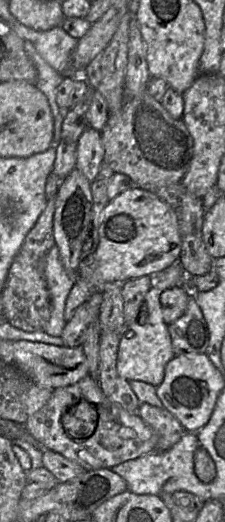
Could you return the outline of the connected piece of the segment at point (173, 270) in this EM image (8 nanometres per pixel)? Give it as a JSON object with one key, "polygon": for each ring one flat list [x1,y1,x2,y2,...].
{"polygon":[[176,261,151,280,151,288,145,296,142,311,138,313,137,321,127,325,120,338,116,369,121,378,127,381,142,381,154,387,158,387,162,383,165,367,176,355,172,348,168,325,163,319,160,295,167,289,183,285,186,277,187,274,181,263]]}

